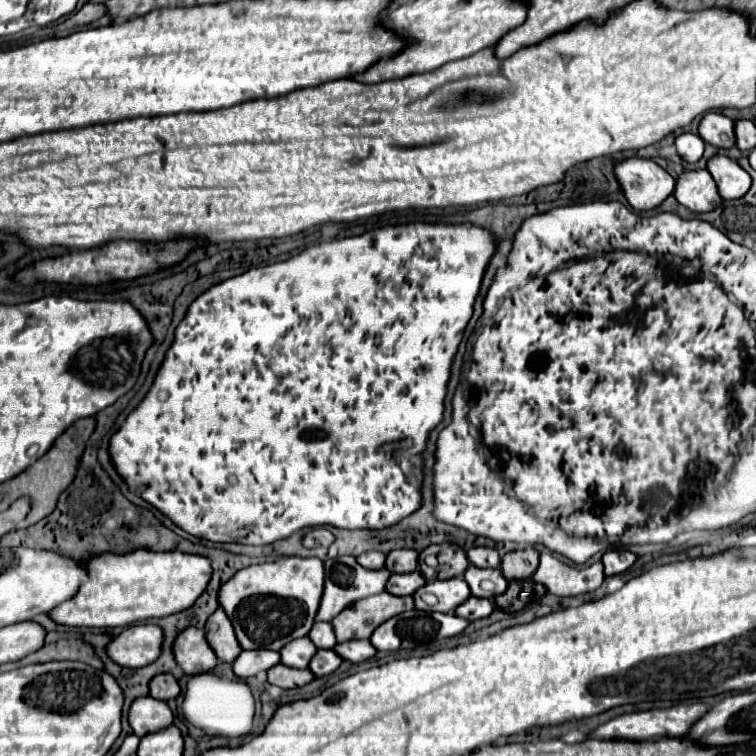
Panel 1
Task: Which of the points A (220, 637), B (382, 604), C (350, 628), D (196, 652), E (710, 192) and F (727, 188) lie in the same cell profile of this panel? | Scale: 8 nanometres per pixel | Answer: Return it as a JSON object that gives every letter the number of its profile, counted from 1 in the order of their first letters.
{"A":1,"B":2,"C":2,"D":3,"E":4,"F":5}

